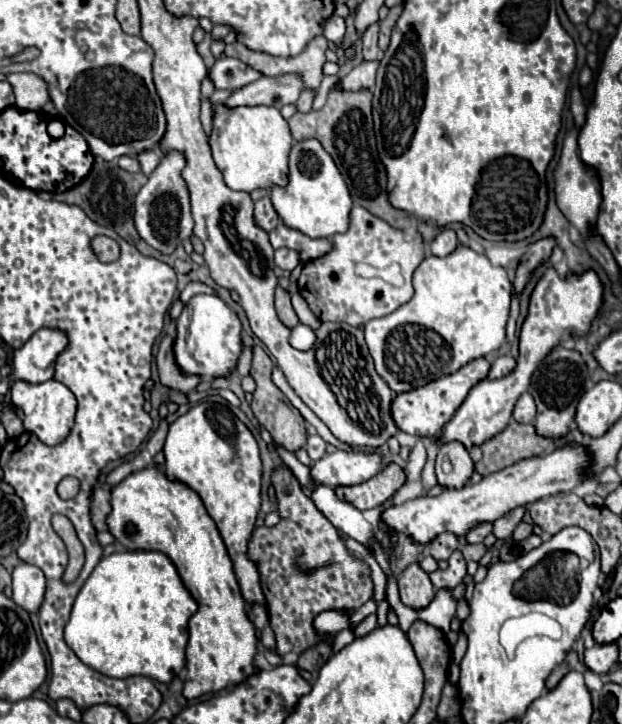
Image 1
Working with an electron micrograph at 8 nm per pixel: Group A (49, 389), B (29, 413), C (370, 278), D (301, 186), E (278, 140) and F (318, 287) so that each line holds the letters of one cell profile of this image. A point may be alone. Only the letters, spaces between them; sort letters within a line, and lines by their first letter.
A B
C F
D
E

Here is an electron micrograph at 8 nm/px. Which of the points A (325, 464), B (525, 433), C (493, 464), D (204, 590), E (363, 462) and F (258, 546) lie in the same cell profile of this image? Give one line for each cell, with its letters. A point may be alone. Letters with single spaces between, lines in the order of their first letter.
A E
B C
D
F

